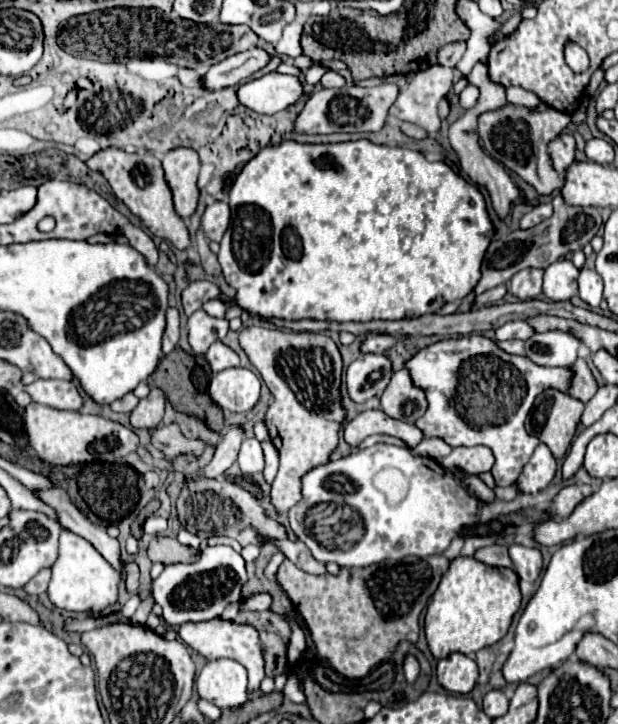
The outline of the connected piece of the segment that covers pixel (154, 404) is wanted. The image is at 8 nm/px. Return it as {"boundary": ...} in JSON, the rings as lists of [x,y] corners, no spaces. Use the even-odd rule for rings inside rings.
{"boundary":[[[152,388],[150,394],[144,400],[140,400],[140,404],[132,410],[130,414],[132,428],[138,428],[138,430],[158,428],[164,416],[164,404],[166,404],[164,392],[158,388]]]}

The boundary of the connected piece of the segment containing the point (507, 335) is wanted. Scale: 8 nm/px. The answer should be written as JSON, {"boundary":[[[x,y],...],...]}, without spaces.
{"boundary":[[[512,320],[512,322],[506,322],[504,326],[496,328],[494,338],[496,338],[498,342],[502,342],[502,340],[512,340],[512,338],[528,340],[532,334],[534,334],[534,332],[530,330],[530,326],[528,326],[526,320]]]}

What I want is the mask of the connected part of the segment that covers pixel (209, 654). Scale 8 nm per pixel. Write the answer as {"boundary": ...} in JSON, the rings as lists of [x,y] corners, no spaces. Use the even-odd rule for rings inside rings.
{"boundary":[[[214,618],[208,622],[186,622],[178,630],[184,644],[188,644],[192,650],[202,654],[206,660],[218,660],[218,658],[234,658],[248,670],[248,684],[250,688],[258,688],[258,678],[264,674],[264,656],[260,648],[260,634],[254,626],[248,624],[236,624],[222,618]]]}

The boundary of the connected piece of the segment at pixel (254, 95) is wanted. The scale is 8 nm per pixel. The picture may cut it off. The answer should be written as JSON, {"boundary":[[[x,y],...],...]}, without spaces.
{"boundary":[[[264,74],[262,78],[248,80],[240,84],[236,96],[240,104],[258,112],[258,114],[274,114],[278,110],[294,104],[302,94],[302,86],[296,76],[286,74]]]}

